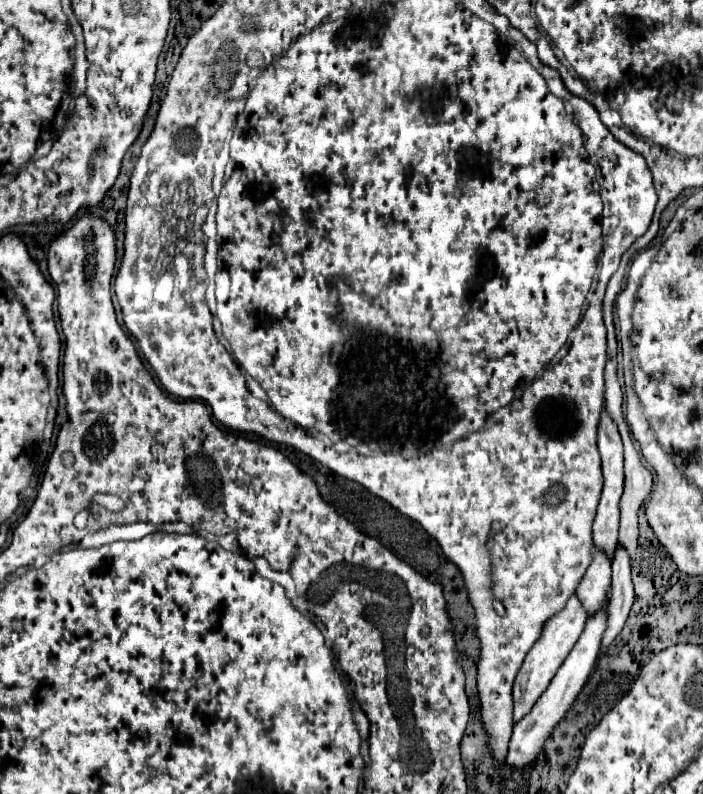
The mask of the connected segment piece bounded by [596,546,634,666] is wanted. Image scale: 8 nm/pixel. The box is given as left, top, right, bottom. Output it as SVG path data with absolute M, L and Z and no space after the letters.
M618 546L616 560L612 560L612 588L610 588L610 598L608 598L608 606L606 606L606 616L608 618L606 618L606 630L604 630L604 636L602 636L602 644L600 644L596 666L606 656L608 648L616 640L616 636L622 632L622 628L624 628L624 624L628 620L632 604L634 604L634 588L632 588L632 578L630 578L630 560L628 560L628 554L624 552L624 548Z

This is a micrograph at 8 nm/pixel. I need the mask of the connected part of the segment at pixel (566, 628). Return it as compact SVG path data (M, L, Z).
M572 596L572 600L568 600L564 612L560 612L552 620L548 620L540 640L528 652L528 656L526 656L526 660L524 660L516 680L514 680L514 688L512 688L512 696L514 696L514 724L518 724L534 708L536 700L544 694L544 690L548 688L550 680L556 676L558 668L562 666L562 660L570 654L572 646L580 638L580 634L584 630L584 624L586 624L586 612L584 612L582 604L578 604L576 596Z

